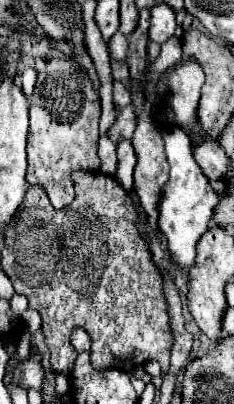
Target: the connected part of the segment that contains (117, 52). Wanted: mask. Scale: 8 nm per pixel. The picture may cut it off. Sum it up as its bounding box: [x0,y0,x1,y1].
[111,32,127,60]

